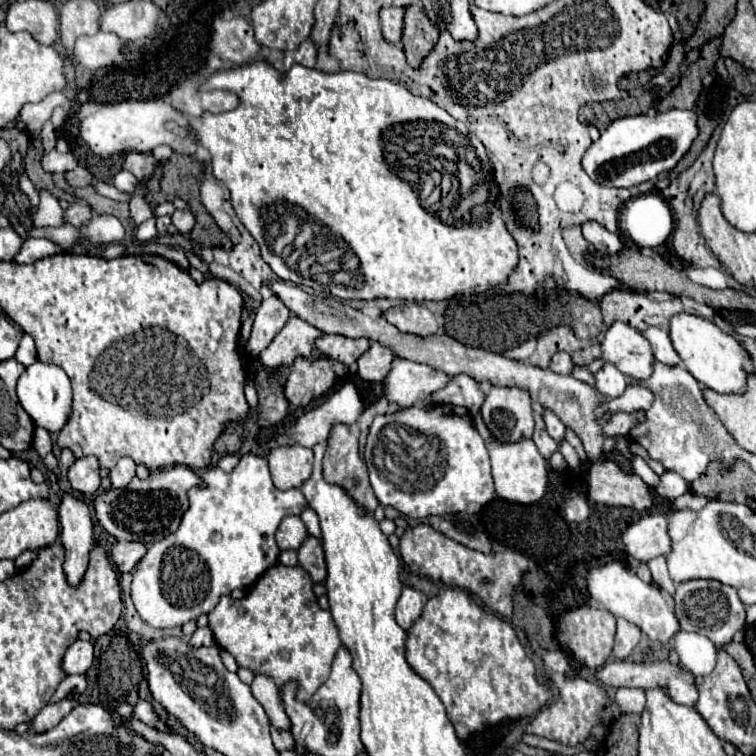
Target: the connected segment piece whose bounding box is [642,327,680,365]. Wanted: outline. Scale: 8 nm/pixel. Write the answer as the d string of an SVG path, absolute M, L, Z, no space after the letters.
M646 327L642 331L642 335L650 341L650 347L652 347L652 353L658 361L666 363L666 365L678 365L680 363L680 357L678 353L674 351L672 347L672 341L668 337L668 333L660 327Z

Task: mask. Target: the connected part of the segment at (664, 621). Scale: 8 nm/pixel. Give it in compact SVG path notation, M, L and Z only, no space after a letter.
M612 561L600 567L592 567L586 575L586 589L591 601L606 607L614 617L624 617L638 625L640 631L658 643L668 643L678 633L678 619L674 615L668 597L656 587L640 581L634 573L628 573L620 561Z

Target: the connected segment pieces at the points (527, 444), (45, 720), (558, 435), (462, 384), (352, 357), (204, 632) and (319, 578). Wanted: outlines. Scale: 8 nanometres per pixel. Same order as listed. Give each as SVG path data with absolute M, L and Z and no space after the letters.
M482 415L474 417L474 427L486 441L488 453L490 453L490 463L492 463L492 477L494 477L494 489L502 499L516 501L516 503L536 503L544 497L546 485L548 485L548 469L546 469L546 459L538 453L536 445L532 439L526 441L516 441L516 443L504 443L494 439L490 429L486 429Z
M68 697L60 703L48 703L34 719L32 719L32 731L34 733L44 733L50 731L54 725L58 725L62 721L64 715L70 713L70 709L76 705L74 697Z
M544 409L544 411L542 411L542 419L544 419L544 423L546 423L548 435L550 435L554 441L560 443L560 441L564 439L564 431L566 431L564 423L562 423L550 409Z
M458 375L448 381L446 387L434 391L430 397L430 403L452 403L466 407L472 415L476 415L484 403L484 395L478 387L478 383L472 377Z
M322 335L316 341L316 349L326 353L330 359L336 359L344 365L352 365L358 361L358 357L370 347L370 341L366 339L350 339L344 335Z
M198 627L196 633L190 639L190 645L194 645L194 647L210 647L210 645L216 645L216 641L214 641L214 635L212 635L212 631L208 627Z
M308 535L302 547L298 549L298 563L304 567L314 583L322 583L326 579L326 563L324 563L324 551L316 537Z

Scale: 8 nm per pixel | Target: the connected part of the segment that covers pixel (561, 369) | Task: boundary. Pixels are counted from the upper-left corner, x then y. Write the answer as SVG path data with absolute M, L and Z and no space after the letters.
M558 351L552 355L550 359L550 369L554 373L560 373L560 375L570 375L572 373L572 359L566 351Z

